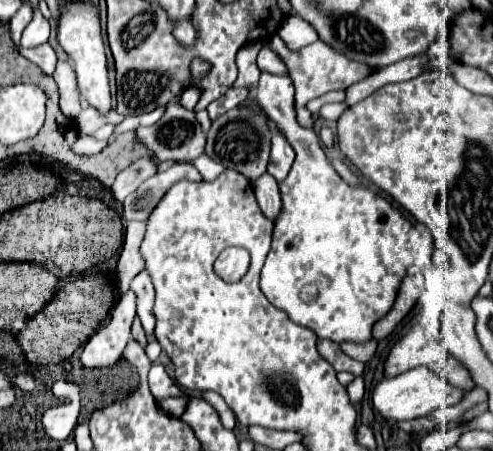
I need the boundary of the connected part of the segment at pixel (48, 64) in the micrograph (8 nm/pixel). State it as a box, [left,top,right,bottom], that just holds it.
[19,44,57,76]

